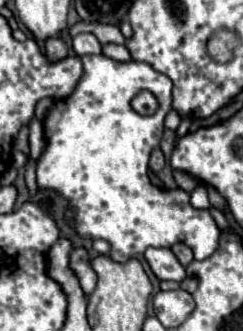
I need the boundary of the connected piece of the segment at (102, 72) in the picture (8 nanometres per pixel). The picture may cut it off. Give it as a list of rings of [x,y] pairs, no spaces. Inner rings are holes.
[[[84,55],[84,57],[80,57],[80,59],[82,59],[82,65],[84,65],[84,77],[80,79],[80,83],[78,83],[78,87],[74,89],[72,95],[68,95],[68,97],[64,97],[64,99],[56,101],[56,103],[52,105],[52,109],[48,111],[48,115],[46,115],[46,119],[44,119],[46,149],[42,151],[42,155],[40,155],[40,159],[38,159],[38,165],[36,165],[36,179],[38,179],[38,185],[40,185],[42,189],[60,191],[62,197],[70,199],[70,203],[72,203],[72,207],[74,207],[74,221],[72,221],[72,223],[74,223],[74,227],[76,227],[76,233],[78,233],[80,237],[106,239],[106,241],[112,245],[110,257],[112,257],[114,261],[124,263],[124,261],[128,261],[128,259],[132,259],[132,257],[136,257],[136,255],[142,255],[148,247],[172,247],[172,245],[176,245],[176,243],[186,243],[186,245],[194,251],[194,259],[198,259],[198,261],[210,257],[210,255],[216,251],[216,247],[218,247],[220,229],[218,229],[216,221],[212,219],[212,215],[208,213],[208,209],[196,209],[196,207],[192,207],[192,205],[190,205],[190,193],[188,193],[188,191],[184,191],[184,189],[180,189],[180,187],[176,187],[176,189],[160,189],[160,187],[156,187],[156,185],[150,181],[150,177],[148,177],[148,159],[150,159],[150,143],[152,143],[150,139],[152,139],[154,135],[158,135],[158,139],[154,141],[154,143],[158,143],[158,141],[160,141],[160,135],[164,133],[164,117],[166,117],[166,113],[172,109],[172,81],[170,81],[166,75],[158,73],[156,69],[152,69],[148,63],[140,63],[140,61],[122,63],[122,61],[110,59],[110,57],[106,57],[106,55]],[[142,89],[148,89],[148,91],[152,91],[152,93],[158,97],[160,107],[158,107],[158,111],[156,111],[154,115],[144,117],[144,115],[138,115],[138,113],[130,107],[132,97],[134,97],[138,91],[142,91]]]

